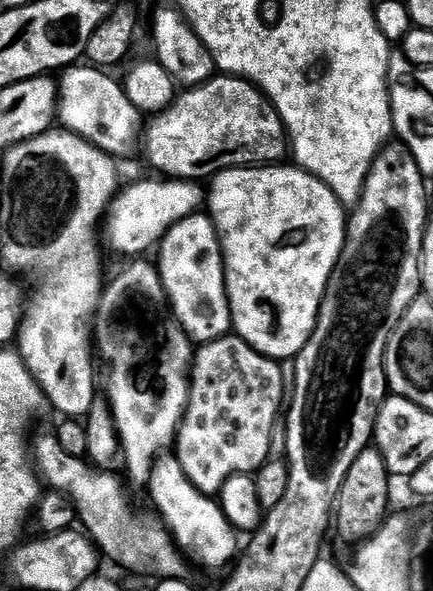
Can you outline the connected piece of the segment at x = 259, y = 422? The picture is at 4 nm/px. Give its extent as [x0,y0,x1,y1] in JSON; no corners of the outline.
[175,337,287,497]

